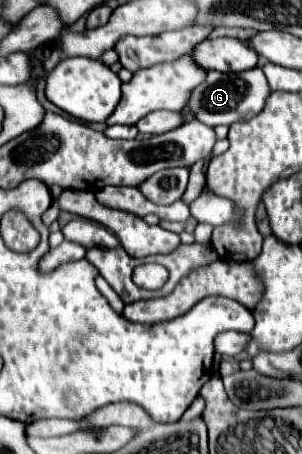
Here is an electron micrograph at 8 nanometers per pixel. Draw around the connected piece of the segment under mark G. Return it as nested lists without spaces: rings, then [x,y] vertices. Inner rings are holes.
[[[260,67],[242,71],[242,73],[210,71],[206,75],[206,81],[200,83],[198,87],[194,87],[194,91],[190,93],[188,109],[198,121],[202,121],[210,127],[232,125],[236,121],[252,119],[256,113],[260,113],[268,95],[270,95],[270,87],[268,87],[268,81]]]

